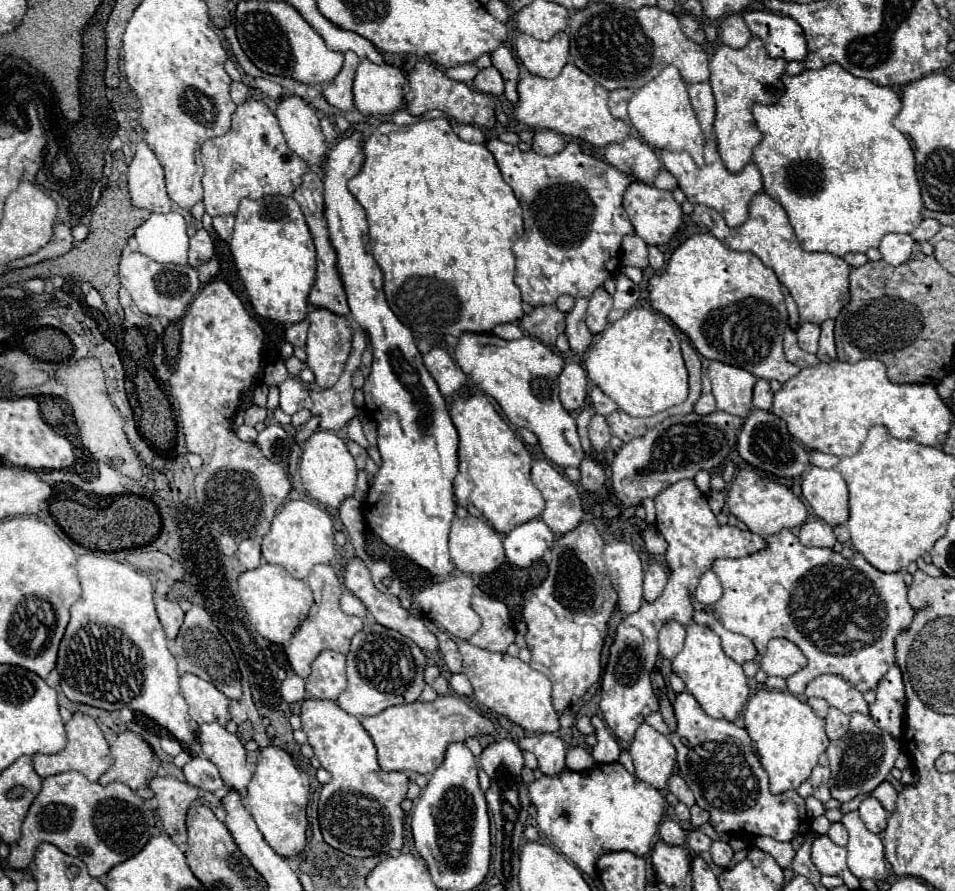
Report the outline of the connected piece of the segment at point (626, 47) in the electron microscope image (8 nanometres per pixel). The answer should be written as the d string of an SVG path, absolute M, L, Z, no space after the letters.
M591 2L587 8L571 14L567 32L573 64L607 90L637 90L669 64L679 68L687 84L709 80L705 50L681 32L675 14L657 6L627 10L615 4L607 6L605 2Z

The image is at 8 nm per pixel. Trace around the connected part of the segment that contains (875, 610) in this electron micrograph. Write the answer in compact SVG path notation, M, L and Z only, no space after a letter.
M781 530L765 538L767 548L745 558L727 558L713 564L713 572L723 584L723 596L715 604L715 614L731 632L747 636L759 654L765 652L771 638L787 638L799 646L807 658L805 670L787 678L791 694L803 694L805 686L821 674L837 674L851 682L859 692L875 690L885 672L895 664L895 636L905 630L913 618L913 608L907 602L907 586L901 572L881 572L871 566L861 554L843 558L831 548L809 548L799 542L791 530Z

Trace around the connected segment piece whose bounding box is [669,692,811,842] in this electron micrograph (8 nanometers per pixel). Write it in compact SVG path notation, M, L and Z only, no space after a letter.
M689 692L677 694L673 710L677 716L677 730L669 738L677 748L679 774L693 790L697 804L711 814L709 822L717 832L747 832L791 842L797 834L811 830L805 800L797 792L769 792L767 772L761 766L745 728L729 720L707 716Z

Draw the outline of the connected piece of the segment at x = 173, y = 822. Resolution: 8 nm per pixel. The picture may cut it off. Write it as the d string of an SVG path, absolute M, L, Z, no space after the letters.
M155 776L151 780L151 790L155 792L155 798L159 800L157 814L163 822L165 832L171 836L175 844L183 844L187 840L185 814L189 804L199 796L199 790L171 776L163 776L163 778Z

